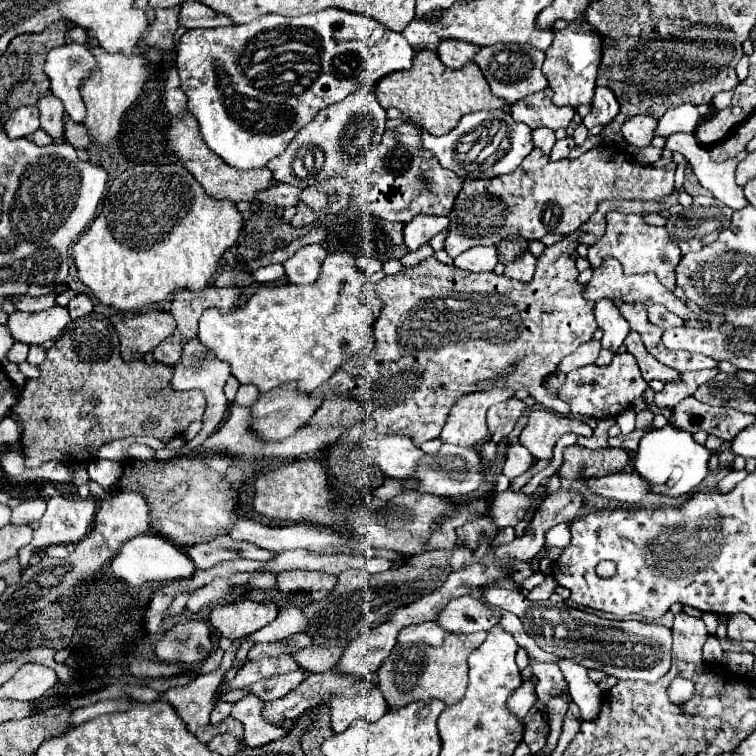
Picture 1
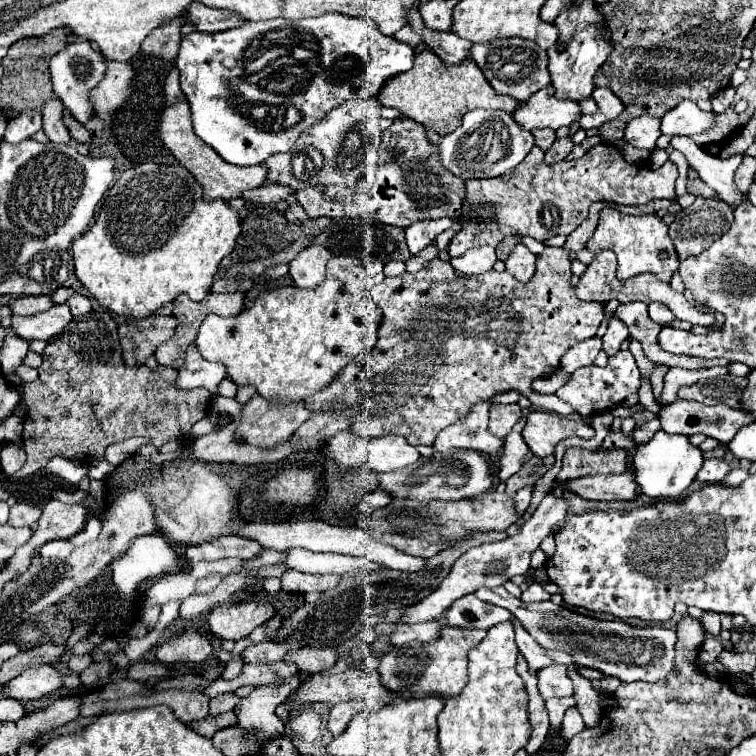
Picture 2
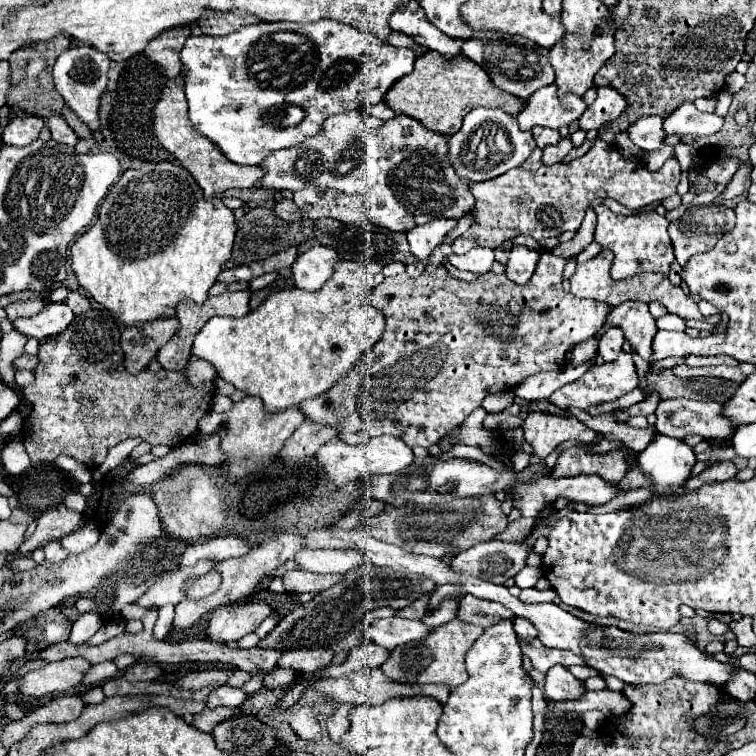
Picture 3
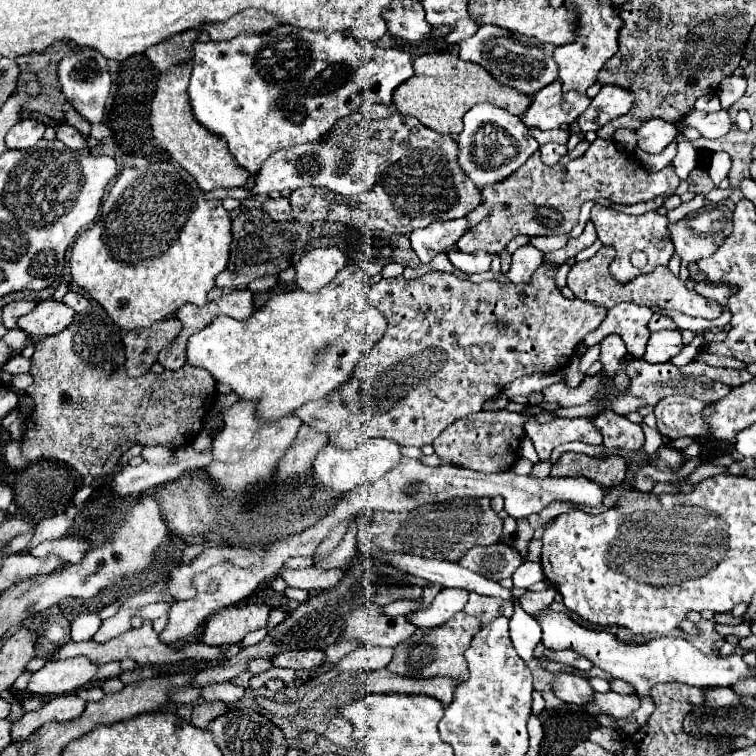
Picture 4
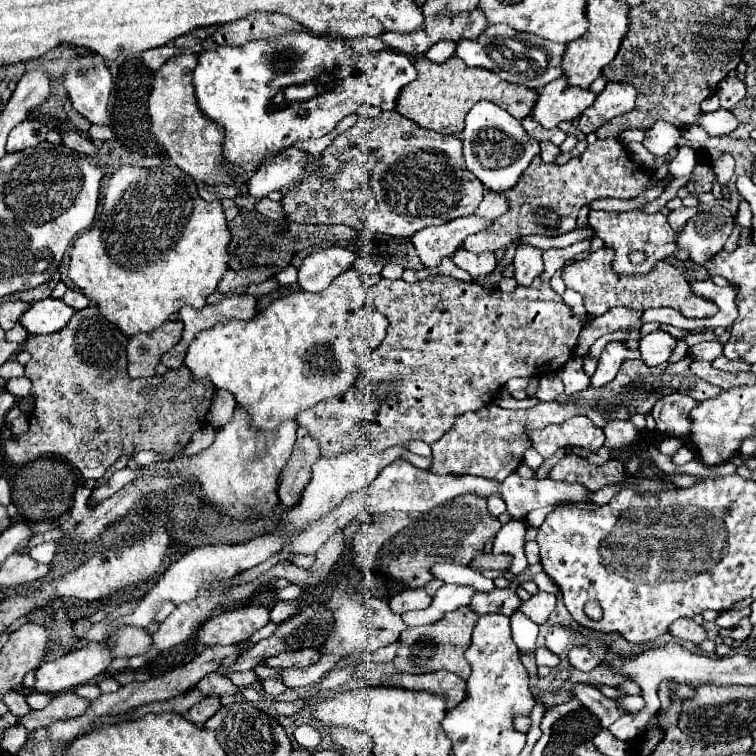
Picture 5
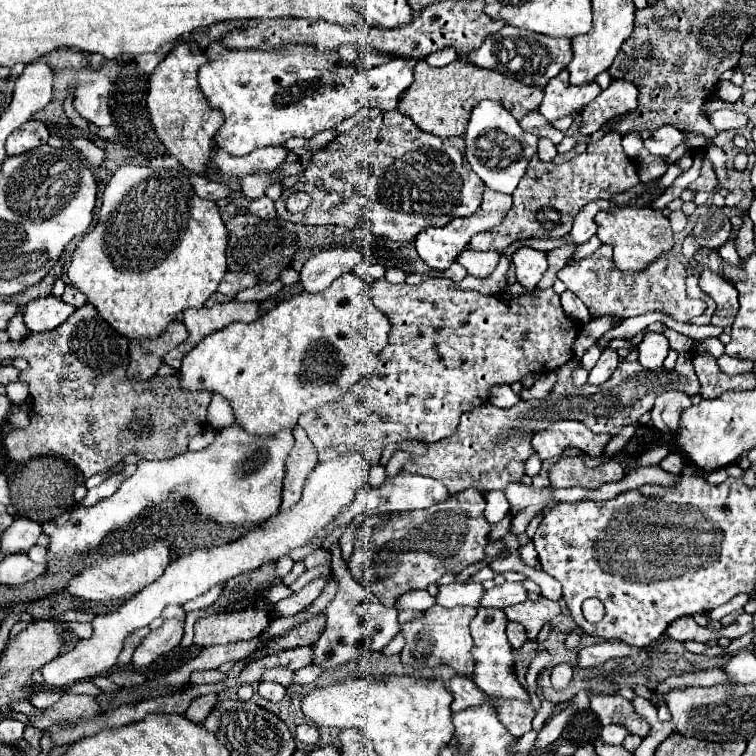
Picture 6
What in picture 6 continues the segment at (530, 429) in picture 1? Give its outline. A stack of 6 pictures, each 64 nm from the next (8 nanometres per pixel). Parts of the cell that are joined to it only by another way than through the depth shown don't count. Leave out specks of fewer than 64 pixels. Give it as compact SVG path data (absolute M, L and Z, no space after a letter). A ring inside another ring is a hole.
M564 420L564 422L552 424L552 426L550 426L548 430L544 430L544 432L536 432L536 434L532 436L532 446L534 446L536 454L538 454L542 460L552 458L552 456L558 456L558 454L562 454L566 448L578 448L578 450L586 452L588 456L602 456L610 440L612 440L612 438L608 438L606 434L592 434L592 430L588 430L588 426L582 426L580 422L568 422L568 420Z

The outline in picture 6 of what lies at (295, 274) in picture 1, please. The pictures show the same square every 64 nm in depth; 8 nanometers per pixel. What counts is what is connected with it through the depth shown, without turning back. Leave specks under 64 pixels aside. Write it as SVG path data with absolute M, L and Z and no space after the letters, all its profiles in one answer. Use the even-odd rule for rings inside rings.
M332 248L314 254L300 272L303 291L322 292L338 276L352 272L362 262L362 256L354 248Z

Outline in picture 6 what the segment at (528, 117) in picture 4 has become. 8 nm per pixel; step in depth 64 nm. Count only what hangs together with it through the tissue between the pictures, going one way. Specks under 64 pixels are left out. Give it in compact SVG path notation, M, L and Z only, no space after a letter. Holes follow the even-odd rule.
M564 68L556 78L552 78L552 82L548 82L544 92L546 94L538 110L548 122L554 122L562 116L570 116L578 112L588 102L592 102L600 94L600 86L596 82L572 86L568 82L568 70Z

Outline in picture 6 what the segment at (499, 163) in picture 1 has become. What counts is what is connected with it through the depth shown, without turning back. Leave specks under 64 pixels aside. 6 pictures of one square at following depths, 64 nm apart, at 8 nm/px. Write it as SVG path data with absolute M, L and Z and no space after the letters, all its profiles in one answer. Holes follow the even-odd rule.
M484 100L472 110L470 124L466 128L466 160L472 170L482 178L482 182L498 192L512 194L526 172L526 164L536 154L538 138L530 132L524 132L518 120L502 108L498 102Z

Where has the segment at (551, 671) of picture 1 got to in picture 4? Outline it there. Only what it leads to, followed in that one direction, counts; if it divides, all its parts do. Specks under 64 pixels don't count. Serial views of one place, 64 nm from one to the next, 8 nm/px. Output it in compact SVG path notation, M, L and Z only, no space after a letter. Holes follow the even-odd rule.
M556 674L554 694L568 704L584 706L594 702L594 690L588 684L588 680L580 676L572 676L572 674Z

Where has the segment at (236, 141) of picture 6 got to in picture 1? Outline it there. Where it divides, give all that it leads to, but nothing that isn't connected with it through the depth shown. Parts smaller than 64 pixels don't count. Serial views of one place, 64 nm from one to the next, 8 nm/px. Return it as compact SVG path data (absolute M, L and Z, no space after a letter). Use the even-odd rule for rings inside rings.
M336 8L296 18L268 14L248 24L214 28L214 30L188 30L176 46L176 68L180 86L188 96L188 110L200 126L202 140L226 164L250 170L264 168L268 160L282 154L302 126L330 104L344 100L356 88L374 88L380 78L408 70L412 66L414 48L398 32L386 30L380 22Z

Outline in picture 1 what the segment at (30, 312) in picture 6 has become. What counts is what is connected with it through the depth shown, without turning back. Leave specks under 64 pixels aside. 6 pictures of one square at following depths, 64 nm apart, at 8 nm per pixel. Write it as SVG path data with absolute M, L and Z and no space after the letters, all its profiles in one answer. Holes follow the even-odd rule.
M52 306L50 310L38 314L28 314L28 312L10 314L8 330L18 342L42 344L46 340L54 340L68 322L70 322L68 308Z

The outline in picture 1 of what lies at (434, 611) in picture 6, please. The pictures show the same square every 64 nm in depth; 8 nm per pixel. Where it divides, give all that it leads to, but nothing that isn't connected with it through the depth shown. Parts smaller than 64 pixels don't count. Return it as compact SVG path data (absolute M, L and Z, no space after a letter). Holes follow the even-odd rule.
M448 632L444 644L434 648L426 644L396 644L392 654L382 662L378 676L378 688L384 694L390 708L406 706L416 700L432 700L438 698L444 704L452 704L464 696L468 682L468 656L474 648L478 648L486 638L486 632L474 634L454 634Z

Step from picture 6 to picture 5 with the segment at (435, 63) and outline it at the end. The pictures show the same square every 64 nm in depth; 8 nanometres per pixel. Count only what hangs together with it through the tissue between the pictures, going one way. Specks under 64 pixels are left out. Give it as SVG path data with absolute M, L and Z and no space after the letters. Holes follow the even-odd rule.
M441 40L436 43L425 56L435 63L442 63L453 57L456 52L456 43L451 40Z

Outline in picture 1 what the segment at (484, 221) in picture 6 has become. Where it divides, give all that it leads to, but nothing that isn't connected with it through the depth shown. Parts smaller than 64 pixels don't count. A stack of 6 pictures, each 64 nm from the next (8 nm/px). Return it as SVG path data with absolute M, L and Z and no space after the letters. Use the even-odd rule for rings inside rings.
M418 216L404 226L404 242L410 252L414 252L422 244L428 244L430 238L434 238L438 232L446 230L448 224L450 218L446 216Z

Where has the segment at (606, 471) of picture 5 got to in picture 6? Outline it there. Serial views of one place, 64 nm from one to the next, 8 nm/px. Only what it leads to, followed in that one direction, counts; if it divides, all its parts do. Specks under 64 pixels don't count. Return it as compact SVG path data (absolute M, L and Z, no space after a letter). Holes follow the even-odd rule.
M564 458L550 470L552 488L598 488L606 482L616 482L624 476L624 468L618 460L608 460L598 468L586 468L580 458Z

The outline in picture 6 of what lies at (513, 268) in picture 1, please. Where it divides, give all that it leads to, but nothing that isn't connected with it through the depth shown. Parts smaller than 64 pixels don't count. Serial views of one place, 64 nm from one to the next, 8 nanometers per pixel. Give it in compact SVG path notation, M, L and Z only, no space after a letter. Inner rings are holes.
M520 248L516 254L514 254L514 266L516 266L516 278L522 286L526 286L528 290L534 290L538 280L542 278L542 274L546 272L548 268L548 262L546 262L546 254L544 252L538 252L534 248Z

